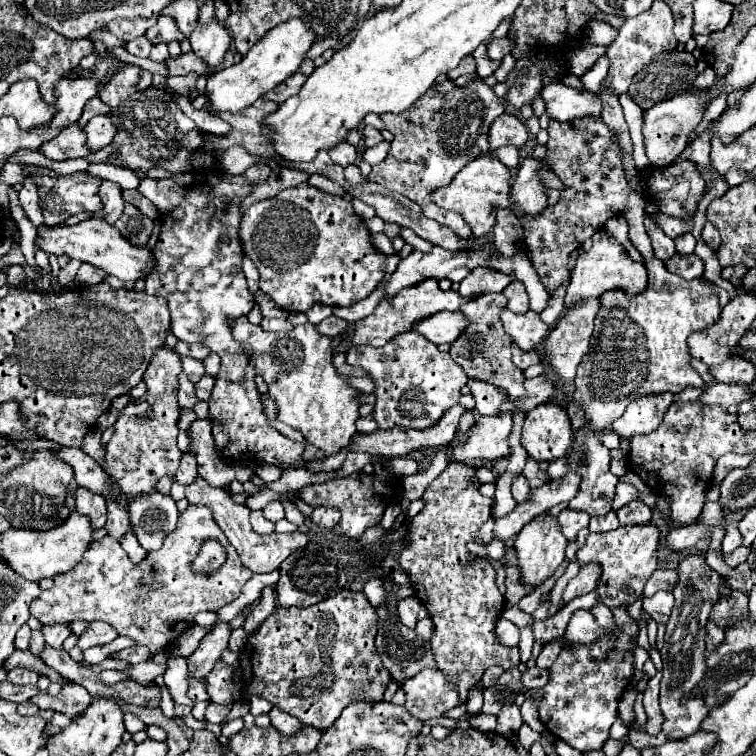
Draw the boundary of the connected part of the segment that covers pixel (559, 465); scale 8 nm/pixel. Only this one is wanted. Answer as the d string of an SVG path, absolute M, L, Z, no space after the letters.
M566 457L552 461L552 463L550 463L550 467L548 467L548 475L550 475L550 479L560 479L560 477L564 477L564 475L566 475L566 471L568 471Z

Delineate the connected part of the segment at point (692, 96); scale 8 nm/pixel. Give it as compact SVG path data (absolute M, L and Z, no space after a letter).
M706 89L702 91L684 91L668 101L656 103L654 107L644 111L644 147L646 155L652 165L670 165L680 153L684 151L687 139L696 131L696 127L702 123L706 111L708 111L708 101L702 99L706 95Z

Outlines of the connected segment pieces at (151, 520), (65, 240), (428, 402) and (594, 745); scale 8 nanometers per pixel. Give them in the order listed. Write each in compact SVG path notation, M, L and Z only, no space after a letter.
M150 493L140 497L128 497L130 523L138 535L140 545L146 551L162 547L164 537L176 527L178 509L172 497L162 493Z
M88 219L78 225L60 225L44 235L36 237L36 245L46 253L68 255L70 259L78 259L90 263L98 269L104 269L108 275L114 275L122 281L138 281L146 279L148 273L156 267L156 259L148 245L132 245L126 237L120 237L120 231L114 225L108 225L104 219Z
M416 331L400 333L384 347L352 347L346 353L346 363L364 369L374 381L376 405L372 417L378 421L380 429L398 425L426 429L434 425L448 407L458 403L462 395L460 389L468 383L460 365Z
M628 605L612 609L614 627L604 629L604 635L588 645L572 643L550 667L550 681L542 687L542 695L534 697L526 693L528 701L534 701L540 713L540 721L546 731L566 741L578 751L600 749L608 739L612 723L618 719L618 701L628 689L634 675L634 649L638 637L638 625L628 615Z

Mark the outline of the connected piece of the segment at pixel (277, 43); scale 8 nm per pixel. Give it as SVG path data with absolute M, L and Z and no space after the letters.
M290 19L274 27L248 51L248 55L244 55L240 63L234 63L232 67L226 67L206 77L206 93L208 93L206 109L212 115L220 111L238 113L242 109L248 109L248 105L260 99L266 91L274 89L284 79L288 79L292 73L296 73L298 65L304 59L304 53L310 49L312 43L314 43L314 33L300 19Z

